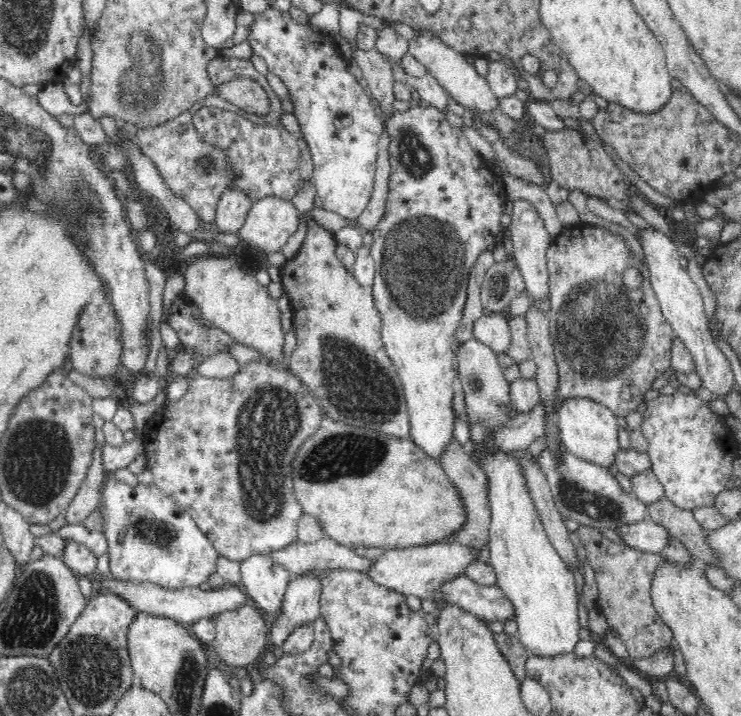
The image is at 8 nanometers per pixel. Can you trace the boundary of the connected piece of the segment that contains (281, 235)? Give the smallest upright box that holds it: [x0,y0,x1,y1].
[237,196,300,253]

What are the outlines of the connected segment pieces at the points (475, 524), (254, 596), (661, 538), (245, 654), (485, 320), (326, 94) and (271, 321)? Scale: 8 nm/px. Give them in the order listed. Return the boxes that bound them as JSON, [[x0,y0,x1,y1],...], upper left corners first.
[[438,438,491,554],[241,554,292,618],[615,518,673,553],[212,605,267,668],[472,314,510,354],[248,7,384,221],[184,254,288,368]]

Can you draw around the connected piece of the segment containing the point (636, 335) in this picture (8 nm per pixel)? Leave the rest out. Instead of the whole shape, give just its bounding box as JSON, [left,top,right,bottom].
[496,226,674,451]

